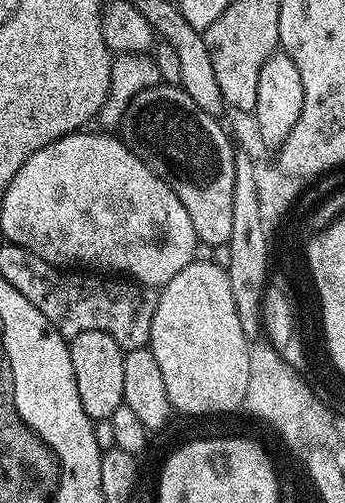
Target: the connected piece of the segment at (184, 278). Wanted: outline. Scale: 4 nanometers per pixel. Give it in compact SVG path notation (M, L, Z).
M193 260L159 289L149 348L153 359L157 359L161 366L172 410L179 412L180 409L183 413L227 413L230 409L242 406L250 383L251 346L241 327L241 319L237 319L237 307L233 307L233 290L229 288L229 275L222 264Z

